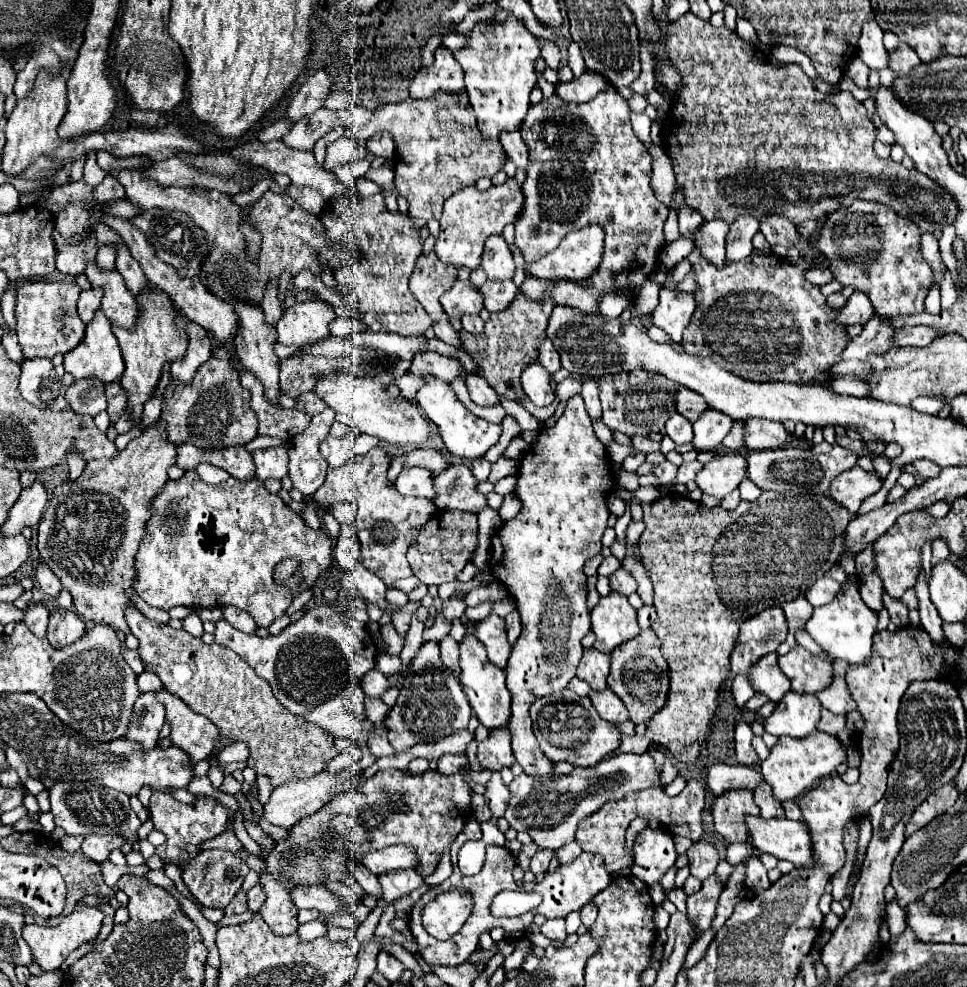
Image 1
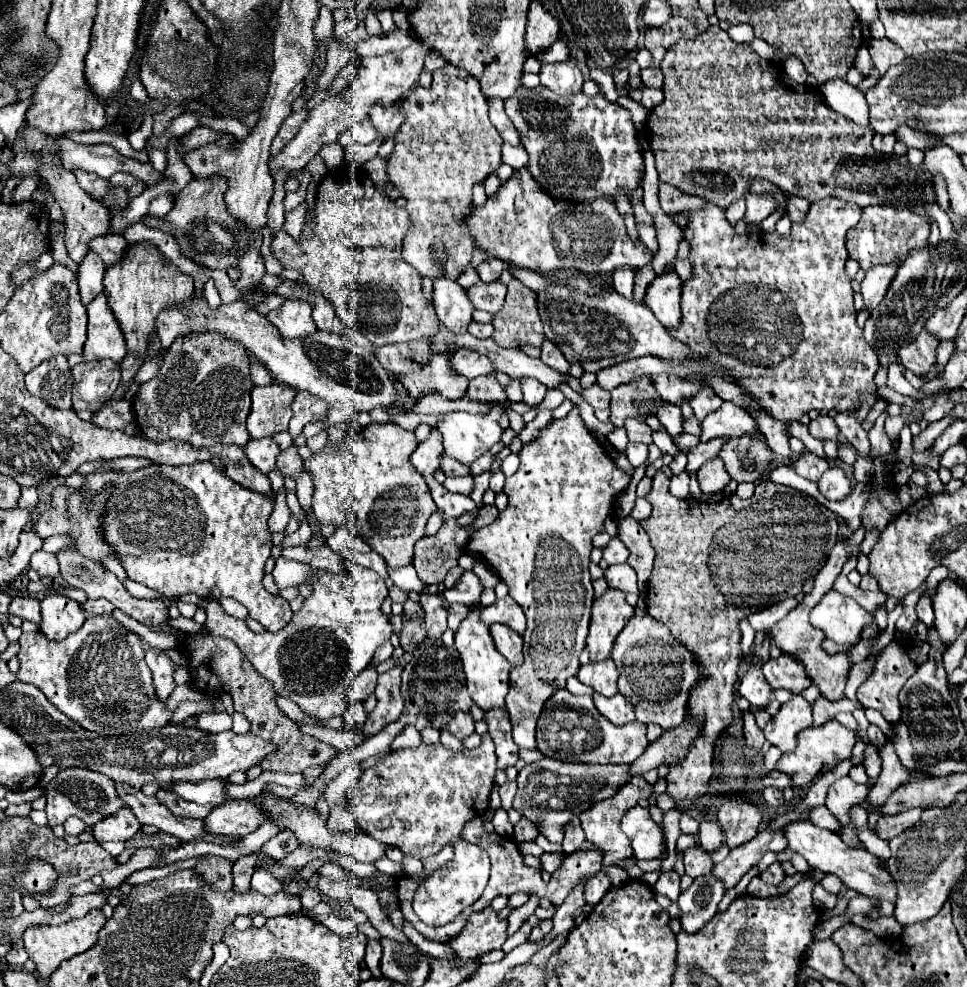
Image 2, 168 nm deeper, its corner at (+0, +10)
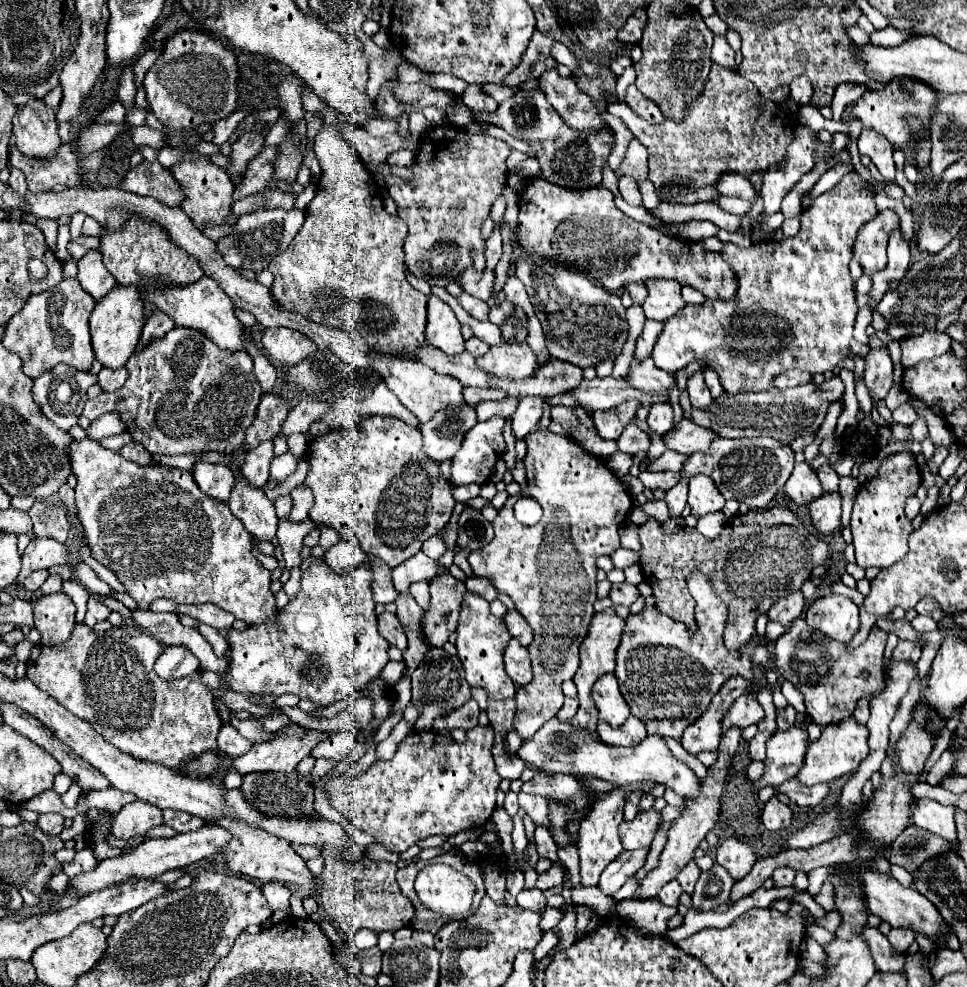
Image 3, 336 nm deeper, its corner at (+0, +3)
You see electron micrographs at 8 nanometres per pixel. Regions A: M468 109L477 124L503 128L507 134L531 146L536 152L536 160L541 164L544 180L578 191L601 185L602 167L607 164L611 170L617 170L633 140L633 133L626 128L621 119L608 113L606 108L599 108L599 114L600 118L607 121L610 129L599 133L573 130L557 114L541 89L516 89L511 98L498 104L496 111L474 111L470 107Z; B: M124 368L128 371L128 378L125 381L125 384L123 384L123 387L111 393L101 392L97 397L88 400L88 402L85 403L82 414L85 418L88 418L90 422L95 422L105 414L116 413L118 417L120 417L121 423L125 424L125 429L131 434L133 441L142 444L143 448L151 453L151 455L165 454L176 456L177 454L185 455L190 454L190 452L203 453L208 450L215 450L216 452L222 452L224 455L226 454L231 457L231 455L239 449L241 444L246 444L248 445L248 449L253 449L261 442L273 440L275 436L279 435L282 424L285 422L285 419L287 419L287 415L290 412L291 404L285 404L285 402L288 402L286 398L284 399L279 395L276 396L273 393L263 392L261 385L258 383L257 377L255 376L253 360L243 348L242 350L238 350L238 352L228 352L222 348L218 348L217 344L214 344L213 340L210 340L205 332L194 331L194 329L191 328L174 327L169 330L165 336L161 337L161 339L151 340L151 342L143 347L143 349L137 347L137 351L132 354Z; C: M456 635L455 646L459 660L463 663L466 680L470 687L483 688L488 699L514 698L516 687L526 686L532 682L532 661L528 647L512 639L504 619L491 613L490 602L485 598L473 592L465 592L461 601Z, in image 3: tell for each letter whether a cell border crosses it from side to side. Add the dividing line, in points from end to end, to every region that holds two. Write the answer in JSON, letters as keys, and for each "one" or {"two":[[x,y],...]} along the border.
{"A":{"two":[[611,128],[613,142],[606,157],[606,163]]},"B":{"two":[[264,393],[258,403],[253,421],[245,430],[244,443]]},"C":{"two":[[512,639],[505,646],[503,663],[506,674],[516,686]]}}

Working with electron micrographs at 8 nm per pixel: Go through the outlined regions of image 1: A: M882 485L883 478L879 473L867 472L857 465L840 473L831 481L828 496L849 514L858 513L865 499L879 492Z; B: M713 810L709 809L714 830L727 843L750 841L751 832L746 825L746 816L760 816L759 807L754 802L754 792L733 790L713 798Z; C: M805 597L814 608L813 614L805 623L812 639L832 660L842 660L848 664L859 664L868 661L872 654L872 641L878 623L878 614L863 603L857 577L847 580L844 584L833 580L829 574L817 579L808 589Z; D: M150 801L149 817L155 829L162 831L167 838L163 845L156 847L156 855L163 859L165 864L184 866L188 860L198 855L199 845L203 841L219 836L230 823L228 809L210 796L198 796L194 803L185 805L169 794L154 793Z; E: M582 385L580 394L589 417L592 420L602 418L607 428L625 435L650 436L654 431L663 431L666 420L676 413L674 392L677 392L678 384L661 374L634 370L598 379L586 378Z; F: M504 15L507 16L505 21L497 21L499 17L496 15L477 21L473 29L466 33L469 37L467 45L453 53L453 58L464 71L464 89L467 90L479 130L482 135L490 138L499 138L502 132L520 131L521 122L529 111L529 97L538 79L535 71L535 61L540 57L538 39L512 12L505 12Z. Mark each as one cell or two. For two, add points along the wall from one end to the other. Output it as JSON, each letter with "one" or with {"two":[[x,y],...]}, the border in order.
{"A":"one","B":"one","C":{"two":[[844,584],[841,591],[832,601],[814,608]]},"D":"one","E":{"two":[[597,379],[599,398],[602,417]]},"F":"one"}

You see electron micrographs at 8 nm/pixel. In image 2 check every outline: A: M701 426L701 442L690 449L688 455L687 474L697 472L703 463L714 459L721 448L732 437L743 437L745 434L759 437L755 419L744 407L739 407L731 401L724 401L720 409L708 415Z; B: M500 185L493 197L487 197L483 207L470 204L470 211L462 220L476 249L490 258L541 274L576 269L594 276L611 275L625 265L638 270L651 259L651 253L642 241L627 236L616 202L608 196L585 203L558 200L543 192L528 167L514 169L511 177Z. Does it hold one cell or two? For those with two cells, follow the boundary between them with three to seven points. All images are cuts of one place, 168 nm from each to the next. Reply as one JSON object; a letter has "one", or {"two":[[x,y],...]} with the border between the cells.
{"A":{"two":[[730,437],[725,435],[714,436],[701,442]]},"B":"one"}

